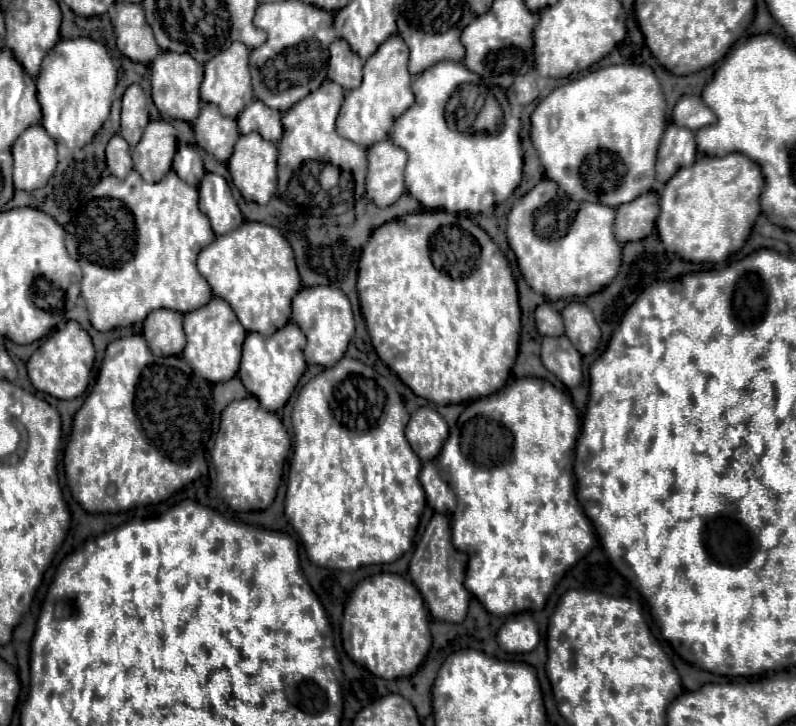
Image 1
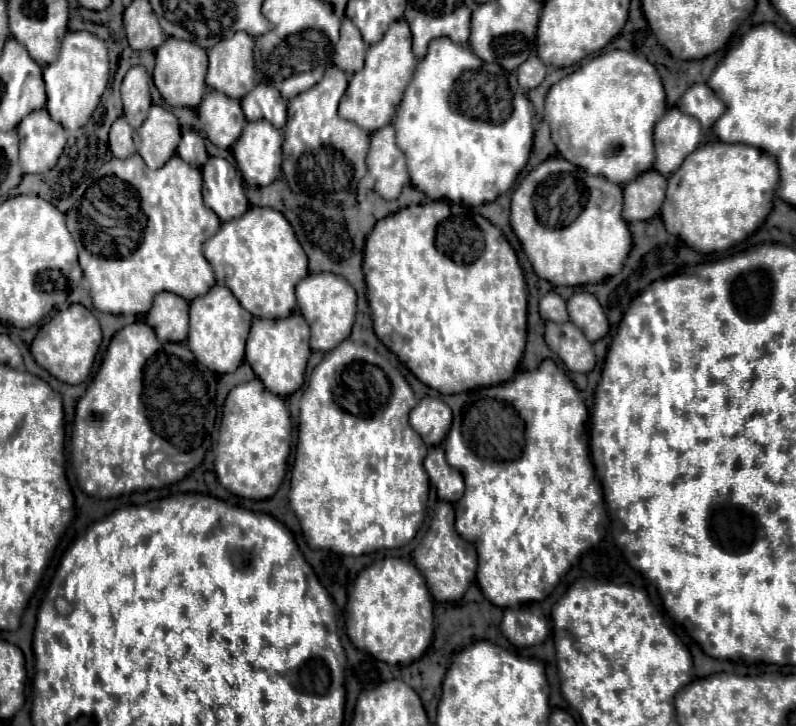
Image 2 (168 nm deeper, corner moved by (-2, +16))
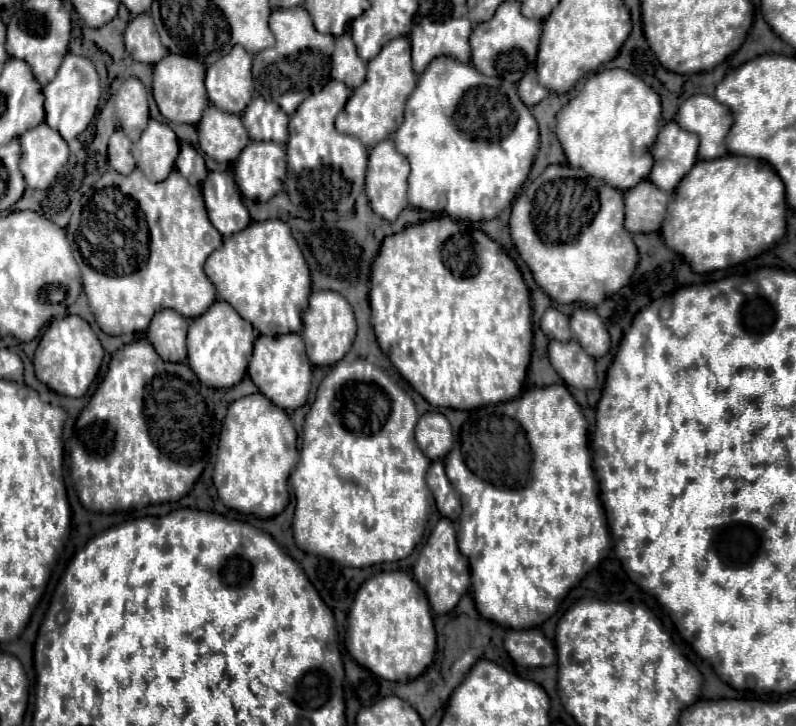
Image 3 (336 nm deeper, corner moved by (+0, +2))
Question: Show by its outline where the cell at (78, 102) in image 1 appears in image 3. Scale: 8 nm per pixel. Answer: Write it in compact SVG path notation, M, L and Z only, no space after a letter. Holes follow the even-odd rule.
M69 52L57 70L57 76L43 88L47 126L57 130L67 142L73 140L77 134L81 134L97 112L97 104L101 96L101 88L97 88L97 84L99 84L99 76L95 72L93 62Z

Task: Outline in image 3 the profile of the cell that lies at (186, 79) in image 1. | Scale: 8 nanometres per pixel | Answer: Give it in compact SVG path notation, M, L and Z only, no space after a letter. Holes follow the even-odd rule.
M169 54L169 56L165 56L165 58L155 66L155 72L153 72L153 96L151 91L148 90L150 117L160 122L166 122L161 121L164 120L161 115L163 114L163 116L165 116L167 120L171 120L171 122L181 122L181 124L191 124L191 126L195 126L195 124L201 120L201 114L203 114L203 110L205 110L207 104L209 104L209 102L207 102L207 92L205 92L203 80L205 80L205 66L203 66L201 62L197 62L197 60L193 60L193 58L179 56L179 54Z

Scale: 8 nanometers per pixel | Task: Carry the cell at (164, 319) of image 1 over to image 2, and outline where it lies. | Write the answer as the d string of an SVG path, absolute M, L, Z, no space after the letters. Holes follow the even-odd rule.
M161 292L147 312L147 324L155 328L161 342L183 342L187 338L189 302L177 294Z

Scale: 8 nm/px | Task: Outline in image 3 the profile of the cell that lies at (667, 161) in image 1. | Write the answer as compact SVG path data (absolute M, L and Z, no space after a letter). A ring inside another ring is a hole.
M667 122L659 134L657 140L653 144L653 170L649 174L649 180L659 186L665 192L673 192L677 188L677 184L681 182L681 178L685 178L685 174L695 166L697 162L697 134L683 130L681 126L677 126L677 122Z

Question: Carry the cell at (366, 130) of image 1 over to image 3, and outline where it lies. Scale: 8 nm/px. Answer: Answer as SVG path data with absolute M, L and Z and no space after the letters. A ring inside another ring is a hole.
M407 36L393 38L393 42L389 42L381 50L381 54L377 54L367 64L365 82L357 90L353 90L349 102L335 120L337 130L341 134L359 138L365 146L375 146L377 142L389 138L403 122L403 108L415 84L417 84L417 74L411 68L411 42Z

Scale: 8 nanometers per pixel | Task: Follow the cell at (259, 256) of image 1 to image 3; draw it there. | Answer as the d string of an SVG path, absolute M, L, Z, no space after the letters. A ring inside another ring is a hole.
M265 220L265 222L251 222L245 230L229 236L223 240L223 246L217 248L205 264L205 274L217 288L217 296L225 302L229 302L241 318L255 324L253 328L259 330L259 334L277 336L277 334L299 334L301 332L301 312L307 308L307 298L311 294L311 274L305 264L305 258L301 254L301 248L297 246L297 240L293 238L289 226L281 220Z

